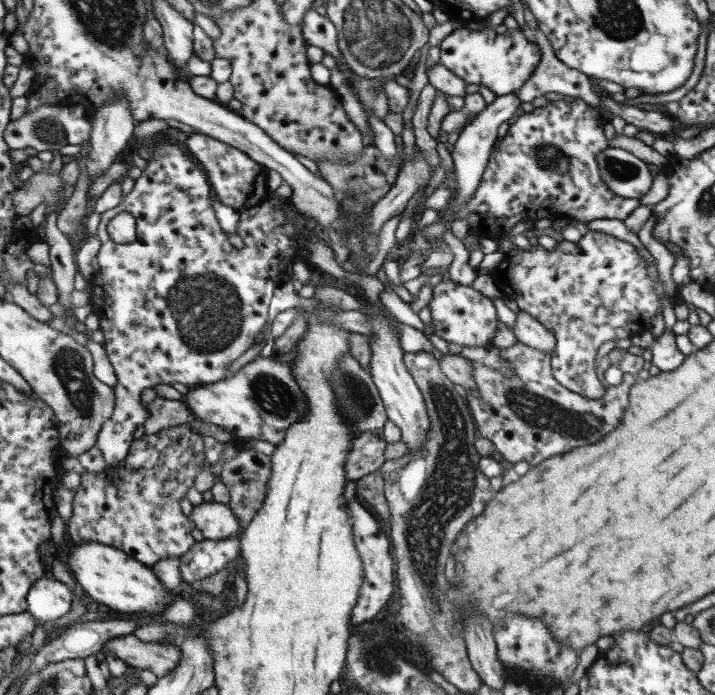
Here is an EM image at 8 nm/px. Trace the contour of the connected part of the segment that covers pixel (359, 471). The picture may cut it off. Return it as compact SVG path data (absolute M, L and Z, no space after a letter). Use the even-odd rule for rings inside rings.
M375 431L358 434L352 440L350 454L346 458L346 479L358 480L376 470L384 463L386 440L380 438Z

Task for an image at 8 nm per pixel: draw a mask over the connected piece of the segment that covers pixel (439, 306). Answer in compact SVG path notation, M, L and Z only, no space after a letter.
M452 279L440 281L433 288L430 308L435 335L446 340L450 346L459 350L463 346L484 346L490 348L498 330L498 314L493 299L484 296L478 289L461 285Z

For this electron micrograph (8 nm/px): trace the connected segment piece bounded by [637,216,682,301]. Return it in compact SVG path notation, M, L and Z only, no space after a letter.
M651 216L637 232L637 235L642 244L656 259L656 270L658 270L657 276L662 280L664 291L668 294L668 297L682 301L681 294L677 288L678 286L672 278L672 269L675 265L675 258L664 244L655 240L652 236L653 228L656 223L657 218Z

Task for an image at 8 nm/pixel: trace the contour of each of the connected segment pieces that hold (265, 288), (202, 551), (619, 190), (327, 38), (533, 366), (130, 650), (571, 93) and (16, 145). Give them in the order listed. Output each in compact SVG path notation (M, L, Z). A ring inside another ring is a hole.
M162 139L157 143L152 143L152 160L142 170L141 176L136 179L132 192L124 197L116 208L100 213L101 220L97 227L97 235L101 242L101 247L95 259L100 265L100 269L99 271L95 271L92 276L93 290L89 296L90 303L88 305L91 308L91 312L101 318L100 331L104 333L104 337L106 338L102 345L108 360L114 367L117 382L113 388L115 394L112 416L102 425L95 446L98 446L102 450L102 456L106 458L109 467L117 467L128 456L134 431L141 424L144 425L146 418L148 418L148 411L144 408L140 398L140 394L142 394L144 388L154 387L156 384L171 385L173 382L180 382L180 384L189 385L190 387L193 385L203 386L226 379L226 372L232 366L232 362L236 358L240 358L246 350L254 347L257 337L262 334L269 314L269 304L271 303L274 289L278 286L278 278L280 278L278 270L274 272L272 268L268 268L268 262L270 262L270 258L274 260L274 254L266 258L266 256L252 254L252 250L248 250L248 248L235 248L230 243L228 235L226 235L227 232L220 227L218 218L216 218L216 214L214 213L214 208L212 207L212 188L208 178L206 178L206 173L194 161L194 157L188 155L188 152L182 149L182 147L180 148L180 146L172 144L170 139ZM120 212L129 212L136 219L136 240L130 242L130 244L116 244L110 238L110 234L108 234L108 223Z
M240 533L227 540L207 540L197 542L195 546L182 557L180 575L184 582L200 582L208 576L214 576L223 570L231 561L241 555Z
M610 147L598 156L600 177L621 198L642 199L650 192L653 177L648 165L622 148Z
M312 8L306 10L306 14L303 15L300 27L306 43L330 54L335 61L342 61L343 54L338 46L338 29L334 23L327 15L322 16Z
M518 341L506 349L500 348L500 355L514 367L514 374L506 378L499 369L490 368L479 362L473 363L474 381L478 388L476 390L466 389L466 400L474 423L476 423L478 435L491 440L495 445L495 450L502 454L503 460L508 460L512 464L528 462L531 467L552 456L570 452L574 448L593 445L606 434L610 434L624 418L624 410L629 406L630 388L640 380L638 372L644 368L645 361L642 355L626 352L626 344L615 347L607 355L604 367L614 365L615 368L620 369L623 372L621 382L617 385L609 384L602 398L589 399L564 388L554 378L550 352L536 350L536 348Z
M133 632L106 641L102 651L118 656L127 666L152 671L158 678L173 670L182 657L182 648L175 642L144 642Z
M538 28L535 31L535 37L537 38L537 44L541 49L543 54L541 59L541 64L533 72L533 76L518 90L516 96L519 97L520 103L532 102L535 98L542 97L544 94L549 92L556 92L568 96L570 98L577 98L590 104L590 106L597 106L601 109L606 110L606 114L609 119L604 119L607 126L613 123L617 123L617 120L611 116L611 113L607 110L606 106L599 101L599 97L595 94L593 88L591 87L590 78L580 72L580 70L575 70L574 68L569 68L566 64L563 64L558 58L556 58L556 53L552 49L550 41L545 37L545 34Z
M42 104L35 110L24 110L26 114L18 120L9 122L4 133L4 141L8 147L14 150L32 148L39 152L54 152L67 144L81 145L86 139L90 140L92 131L92 113L86 112L84 107L70 105L59 107L58 105Z

